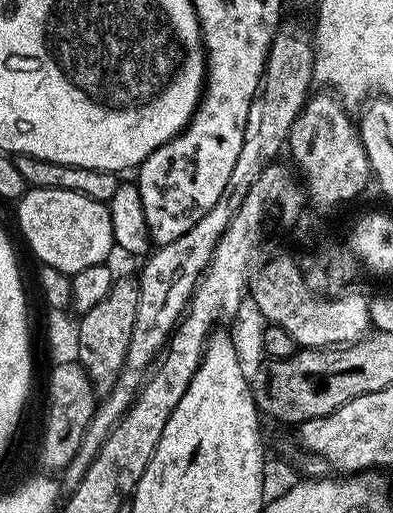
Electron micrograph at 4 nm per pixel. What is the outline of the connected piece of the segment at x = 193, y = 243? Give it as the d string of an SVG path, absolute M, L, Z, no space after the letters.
M285 26L276 34L268 50L268 60L264 76L260 82L260 91L250 105L250 113L246 117L246 137L242 137L242 149L226 180L226 189L222 189L222 197L218 197L218 205L194 225L187 233L182 233L178 241L170 241L170 245L156 247L143 260L144 268L138 274L140 296L138 297L138 317L134 317L134 333L130 333L130 349L126 349L126 361L114 389L97 402L96 412L92 414L90 425L84 434L82 445L67 467L62 471L62 483L71 489L80 483L80 478L94 460L98 449L106 441L106 437L118 425L118 421L132 408L136 394L144 386L144 380L150 368L159 360L163 350L168 346L176 324L188 310L188 303L200 276L208 267L214 249L226 233L230 221L234 221L234 213L246 201L246 193L250 193L250 185L262 174L271 163L277 162L276 155L285 150L288 134L294 125L297 115L304 109L310 98L308 86L313 86L312 70L314 69L314 43L311 38L300 35L296 27Z

